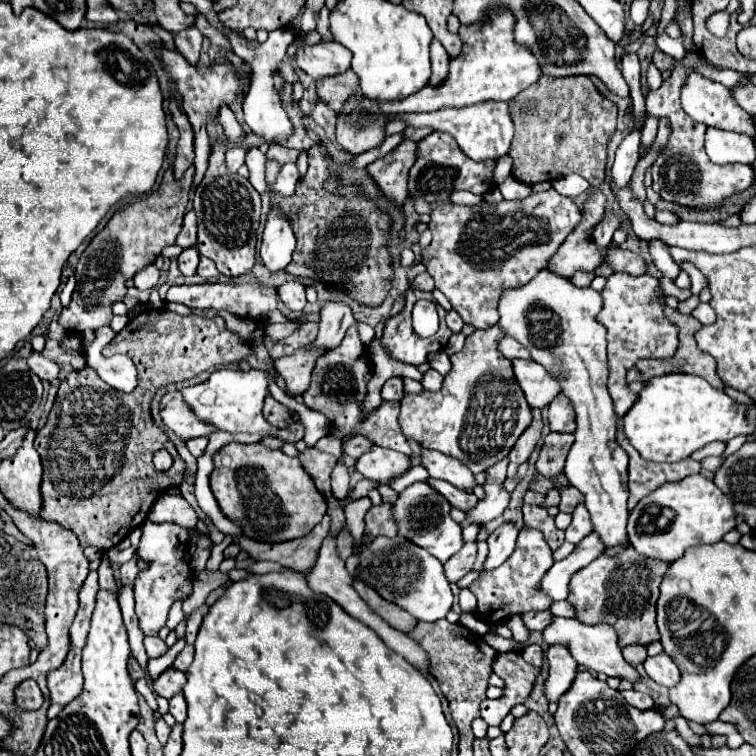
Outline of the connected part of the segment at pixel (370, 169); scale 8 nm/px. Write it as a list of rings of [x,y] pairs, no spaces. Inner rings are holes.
[[[403,140],[385,158],[367,166],[367,174],[373,178],[381,194],[395,202],[399,208],[407,200],[407,174],[415,162],[415,142]]]

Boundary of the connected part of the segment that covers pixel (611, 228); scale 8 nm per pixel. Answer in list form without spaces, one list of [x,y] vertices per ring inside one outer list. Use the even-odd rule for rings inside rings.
[[[609,216],[603,222],[599,222],[593,228],[593,242],[597,242],[597,246],[609,246],[613,232],[621,226],[621,218],[619,216]]]

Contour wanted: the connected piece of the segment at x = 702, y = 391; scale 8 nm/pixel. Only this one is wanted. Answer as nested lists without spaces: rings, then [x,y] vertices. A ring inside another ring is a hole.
[[[663,374],[645,382],[635,404],[621,418],[621,426],[641,458],[651,462],[679,462],[709,442],[729,442],[733,436],[751,434],[753,424],[745,424],[745,406],[715,390],[695,374]]]

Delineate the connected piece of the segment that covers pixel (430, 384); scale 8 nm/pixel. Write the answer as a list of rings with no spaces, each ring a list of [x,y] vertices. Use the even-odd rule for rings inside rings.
[[[427,370],[427,372],[423,374],[421,384],[423,384],[425,390],[439,390],[441,384],[443,384],[443,376],[441,376],[439,372],[435,372],[435,370]]]

